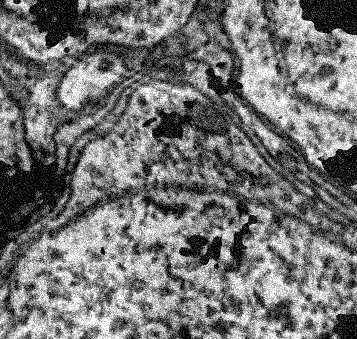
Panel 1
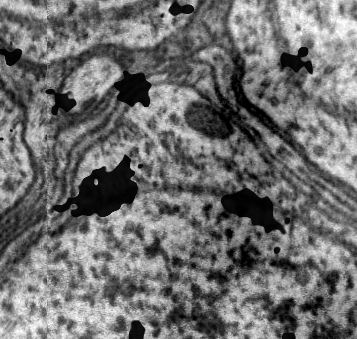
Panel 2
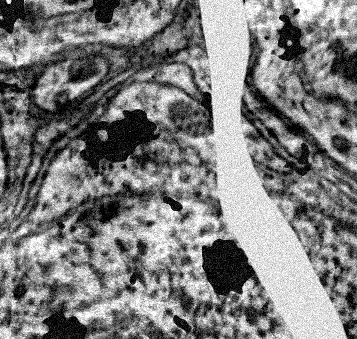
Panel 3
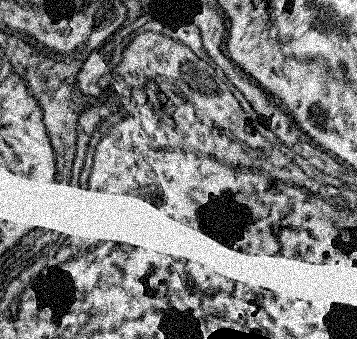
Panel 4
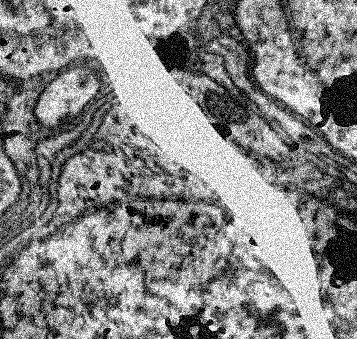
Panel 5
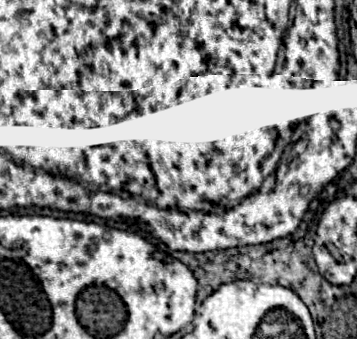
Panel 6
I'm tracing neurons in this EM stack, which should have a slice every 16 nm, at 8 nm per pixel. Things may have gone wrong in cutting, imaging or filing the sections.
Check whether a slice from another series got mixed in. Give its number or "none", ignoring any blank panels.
6

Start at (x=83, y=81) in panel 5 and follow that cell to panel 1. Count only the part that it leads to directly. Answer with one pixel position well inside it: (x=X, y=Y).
(x=90, y=77)

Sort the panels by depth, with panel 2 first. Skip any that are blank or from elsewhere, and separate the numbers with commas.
2, 5, 1, 3, 4

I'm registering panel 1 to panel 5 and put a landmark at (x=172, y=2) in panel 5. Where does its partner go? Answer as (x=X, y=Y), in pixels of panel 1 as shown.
(x=158, y=12)

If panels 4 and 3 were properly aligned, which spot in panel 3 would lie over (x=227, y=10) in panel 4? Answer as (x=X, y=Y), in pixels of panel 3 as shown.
(x=255, y=36)

